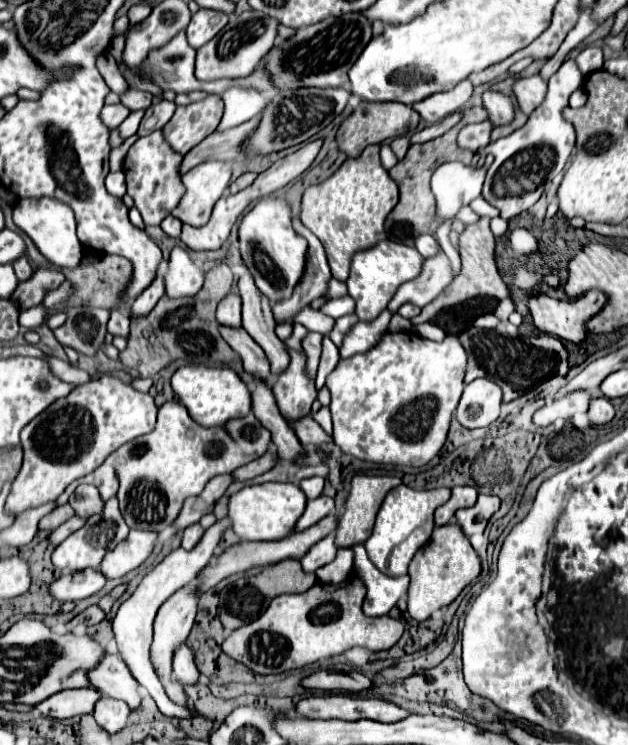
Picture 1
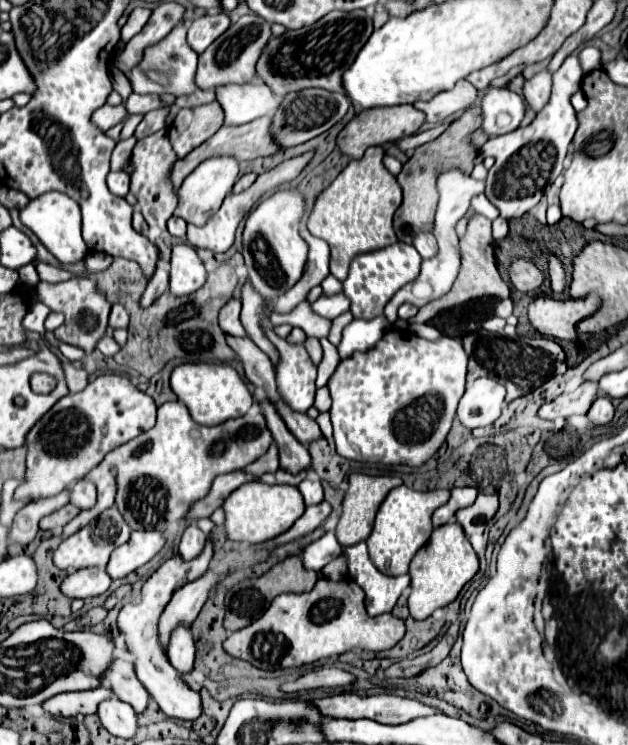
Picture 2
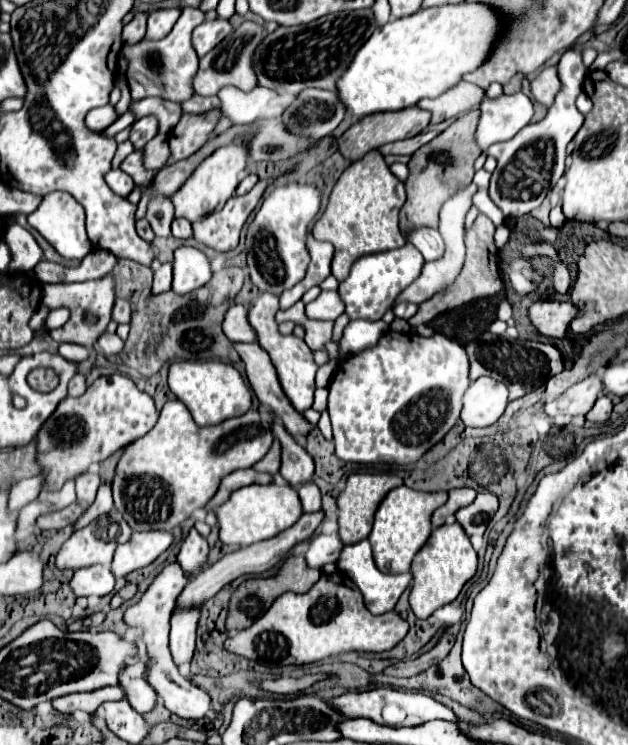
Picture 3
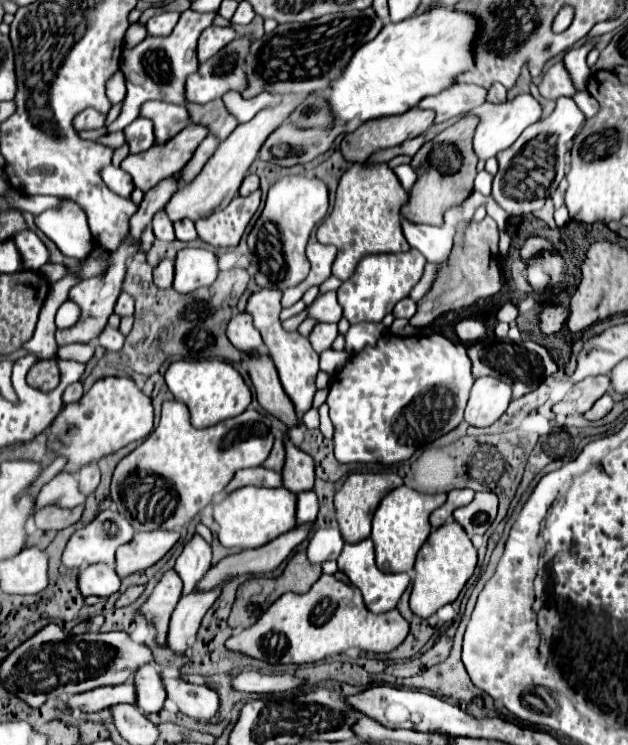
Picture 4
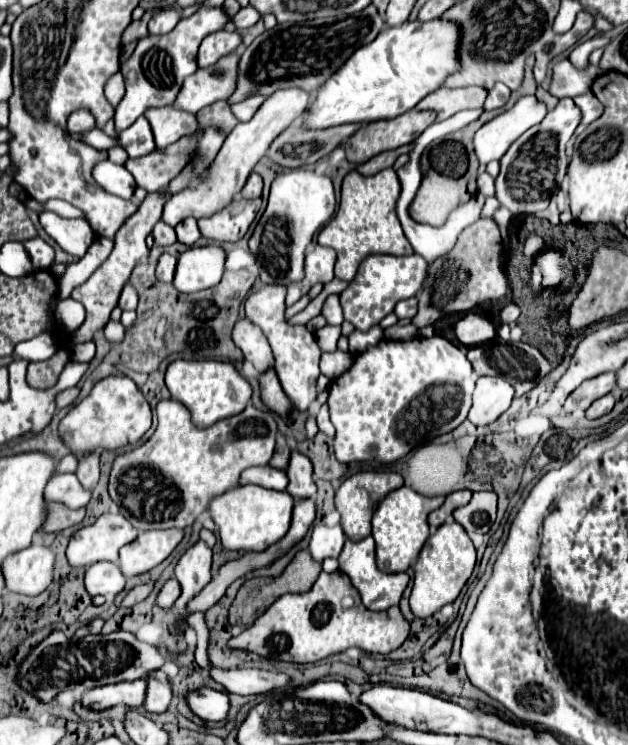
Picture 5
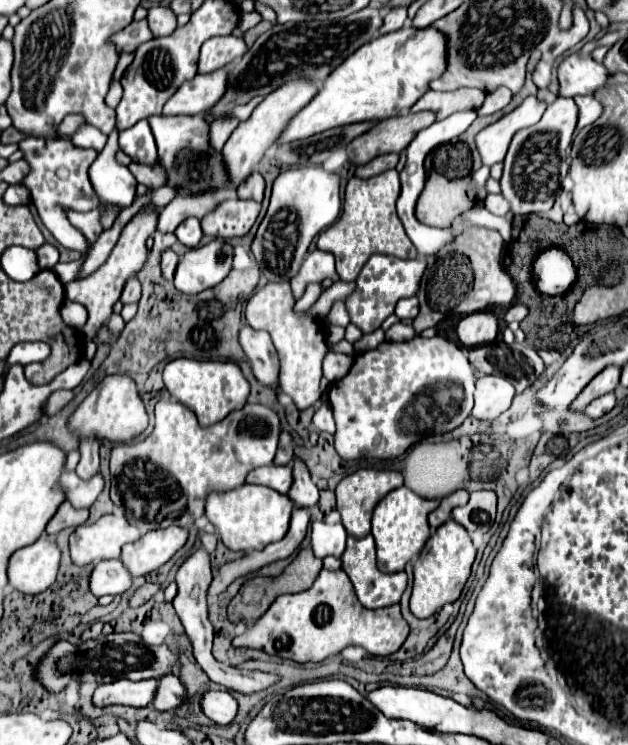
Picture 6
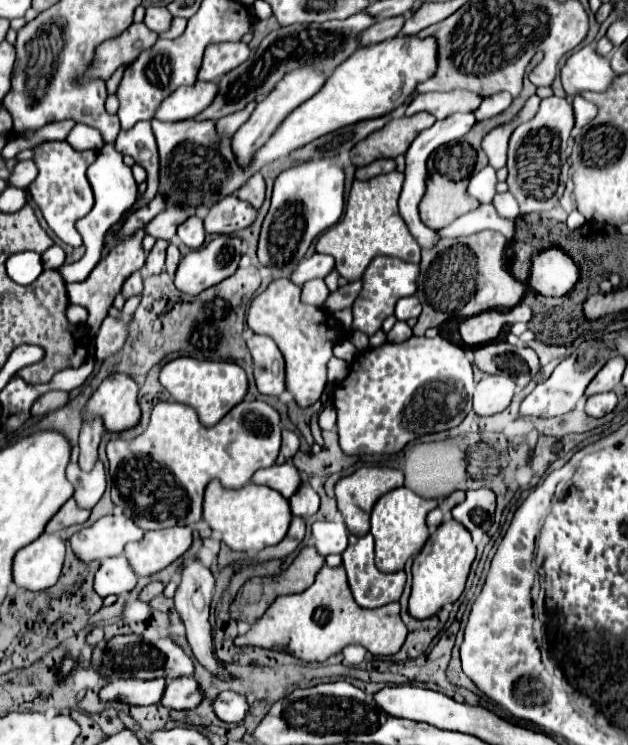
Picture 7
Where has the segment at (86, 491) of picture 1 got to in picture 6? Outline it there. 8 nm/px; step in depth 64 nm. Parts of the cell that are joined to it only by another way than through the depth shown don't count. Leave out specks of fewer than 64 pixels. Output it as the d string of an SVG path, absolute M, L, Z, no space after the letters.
M88 436L80 440L80 462L76 466L76 474L80 478L90 478L96 474L98 470L98 448L100 448L100 440L96 436Z

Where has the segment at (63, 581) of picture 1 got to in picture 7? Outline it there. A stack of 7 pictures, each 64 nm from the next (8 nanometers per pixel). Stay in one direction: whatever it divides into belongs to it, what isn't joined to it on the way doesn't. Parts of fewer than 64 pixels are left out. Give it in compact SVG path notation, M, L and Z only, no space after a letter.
M124 556L106 558L94 578L94 590L104 598L110 594L122 594L134 590L138 582L138 576L128 566L128 560Z

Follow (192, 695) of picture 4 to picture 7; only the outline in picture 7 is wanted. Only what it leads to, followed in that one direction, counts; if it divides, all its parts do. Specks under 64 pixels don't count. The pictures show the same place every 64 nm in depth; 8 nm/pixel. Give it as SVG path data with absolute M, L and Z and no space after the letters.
M228 690L228 692L218 694L218 698L214 700L214 710L220 720L230 722L230 724L238 724L246 718L246 714L250 710L250 702L246 696Z

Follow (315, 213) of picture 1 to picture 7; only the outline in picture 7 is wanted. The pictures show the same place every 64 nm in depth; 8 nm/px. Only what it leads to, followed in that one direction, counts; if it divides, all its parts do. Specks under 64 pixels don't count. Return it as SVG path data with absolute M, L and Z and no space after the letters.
M390 172L376 176L368 182L354 180L344 216L328 228L316 242L316 252L330 254L336 260L336 270L342 278L354 282L360 280L366 266L376 256L394 256L404 262L418 264L420 262L420 246L416 246L416 238L408 234L408 226L398 212L398 198L404 184L404 174Z

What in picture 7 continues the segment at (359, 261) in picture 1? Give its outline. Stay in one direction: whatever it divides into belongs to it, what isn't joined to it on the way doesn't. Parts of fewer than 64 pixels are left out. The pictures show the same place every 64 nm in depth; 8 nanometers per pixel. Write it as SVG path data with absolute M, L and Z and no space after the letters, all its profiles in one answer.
M376 256L362 276L364 288L352 306L352 314L354 314L352 330L360 330L366 336L372 336L374 332L378 332L382 328L382 322L394 314L396 302L416 292L418 272L420 272L418 264L408 264L408 262L390 258L390 256Z

